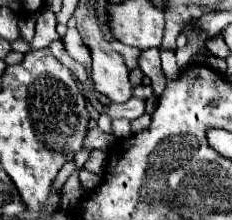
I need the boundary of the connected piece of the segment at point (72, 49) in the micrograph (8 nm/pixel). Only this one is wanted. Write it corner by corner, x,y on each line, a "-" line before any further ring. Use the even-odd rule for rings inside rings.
71,19
69,23
67,23
67,35
63,37
63,43
65,43
65,49
67,49
67,53
75,59
75,61
79,61
83,67
87,67
87,69
91,69
91,55
89,55
89,47
87,39
81,39
81,35
79,35
79,29
77,29
77,21
75,19

